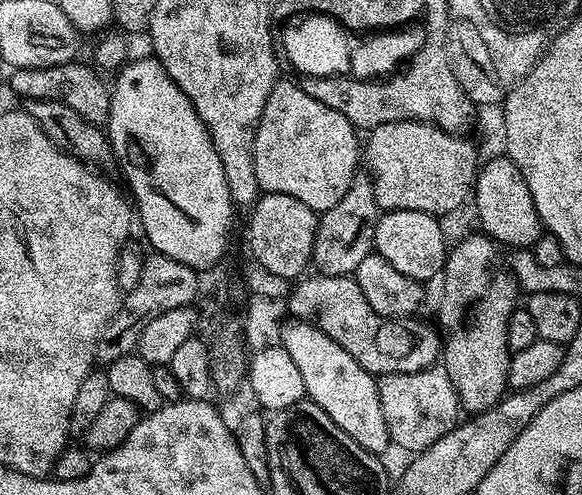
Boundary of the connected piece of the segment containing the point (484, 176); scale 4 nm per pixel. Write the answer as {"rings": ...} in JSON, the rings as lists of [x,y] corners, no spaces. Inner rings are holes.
{"rings":[[[500,154],[485,164],[483,161],[476,173],[475,200],[476,216],[484,227],[481,228],[483,235],[492,237],[497,245],[509,244],[512,250],[528,250],[542,235],[540,215],[534,206],[534,198],[530,198],[530,186],[526,186],[526,178],[522,178],[518,166],[507,155]]]}

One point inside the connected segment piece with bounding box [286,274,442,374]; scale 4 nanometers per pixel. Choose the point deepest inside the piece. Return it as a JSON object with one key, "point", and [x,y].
{"point":[334,304]}

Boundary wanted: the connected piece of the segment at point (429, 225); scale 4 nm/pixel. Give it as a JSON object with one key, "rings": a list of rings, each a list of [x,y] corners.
{"rings":[[[418,210],[384,212],[374,230],[374,252],[390,262],[408,278],[427,282],[441,275],[448,257],[449,241],[444,241],[444,228],[437,217]]]}

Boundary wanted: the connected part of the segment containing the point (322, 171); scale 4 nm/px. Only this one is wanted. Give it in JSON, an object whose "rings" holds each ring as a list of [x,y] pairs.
{"rings":[[[277,79],[270,90],[270,98],[266,98],[252,147],[254,174],[258,178],[261,193],[290,194],[290,198],[306,202],[306,206],[318,214],[330,210],[330,206],[336,205],[338,198],[350,190],[350,182],[358,175],[359,168],[356,167],[361,167],[362,140],[356,136],[359,136],[357,128],[342,118],[338,110],[330,110],[330,106],[310,98],[310,94],[306,94],[306,90],[302,90],[295,79]]]}

